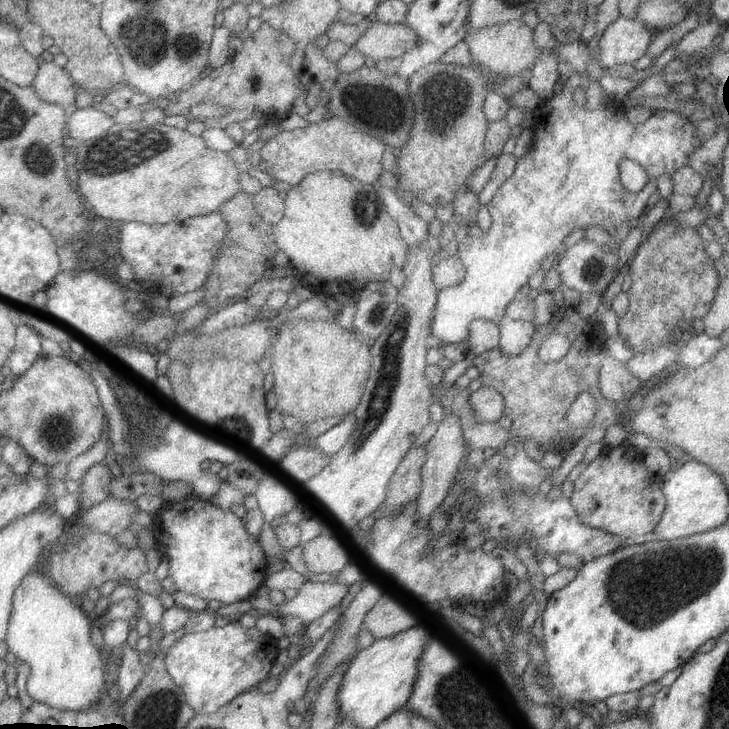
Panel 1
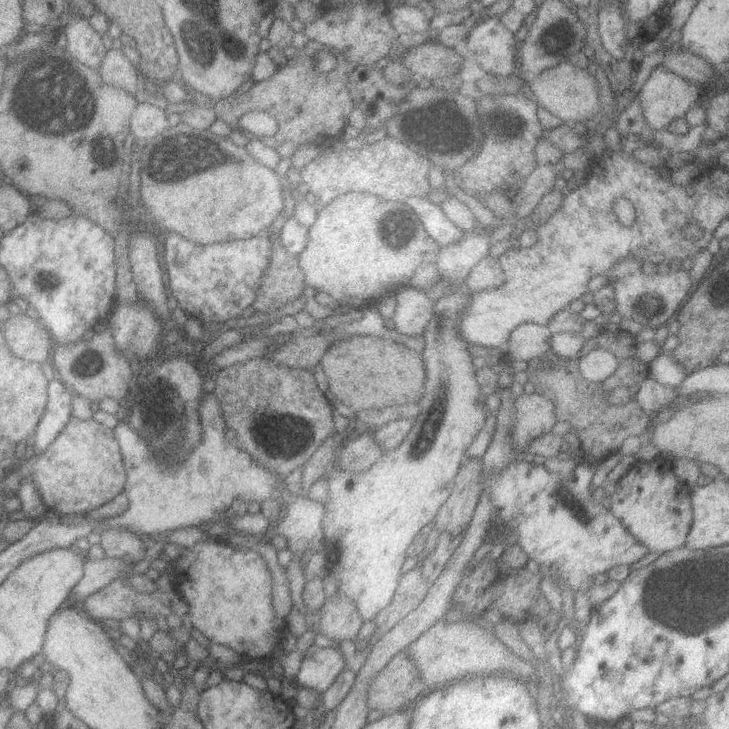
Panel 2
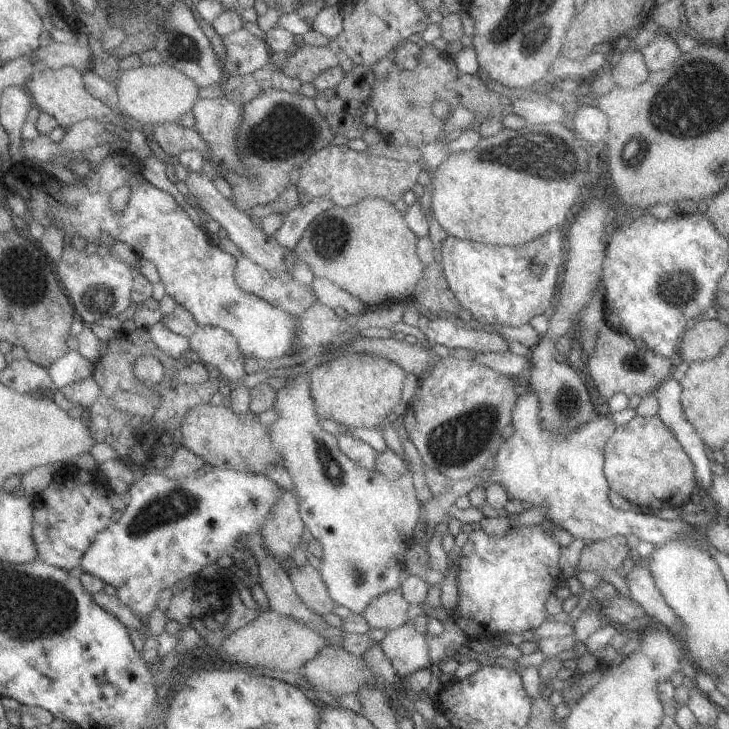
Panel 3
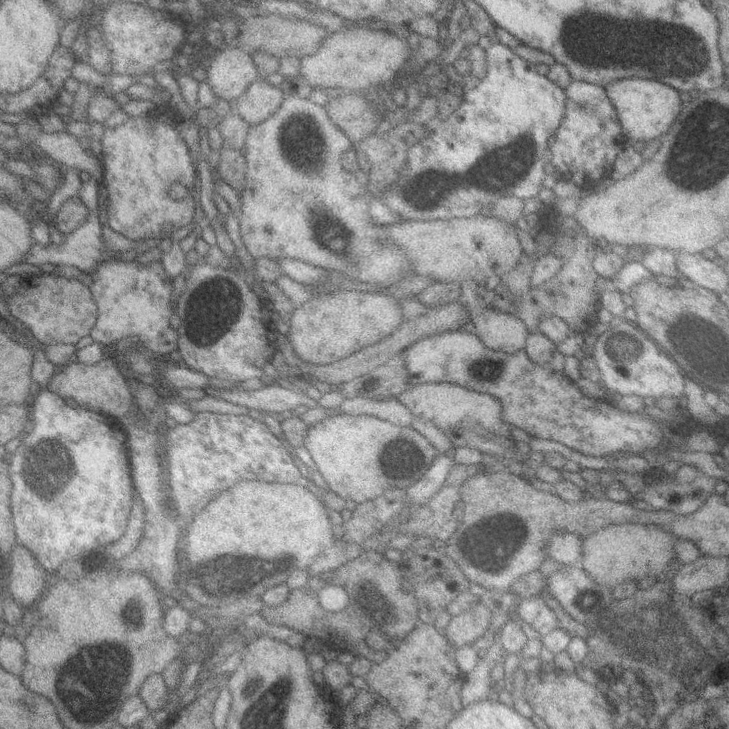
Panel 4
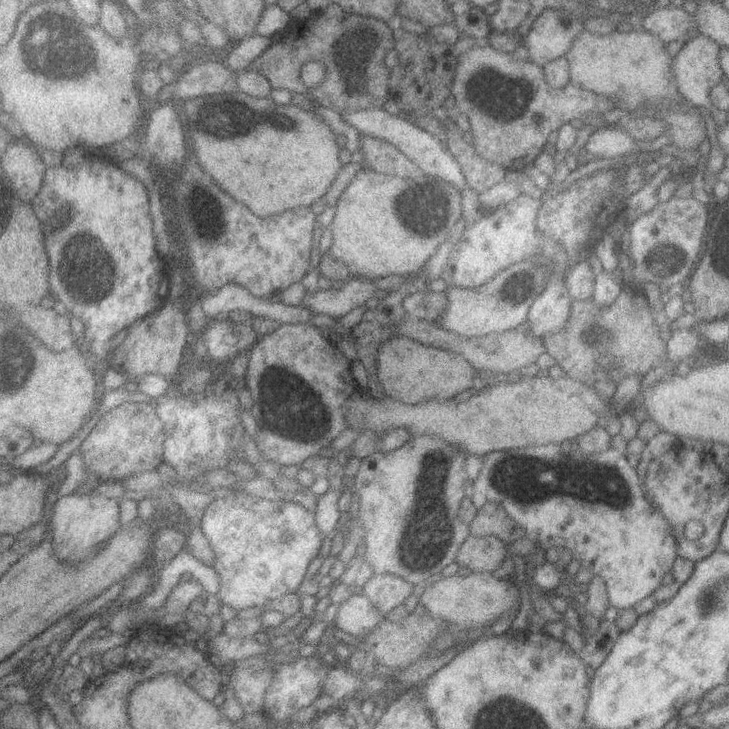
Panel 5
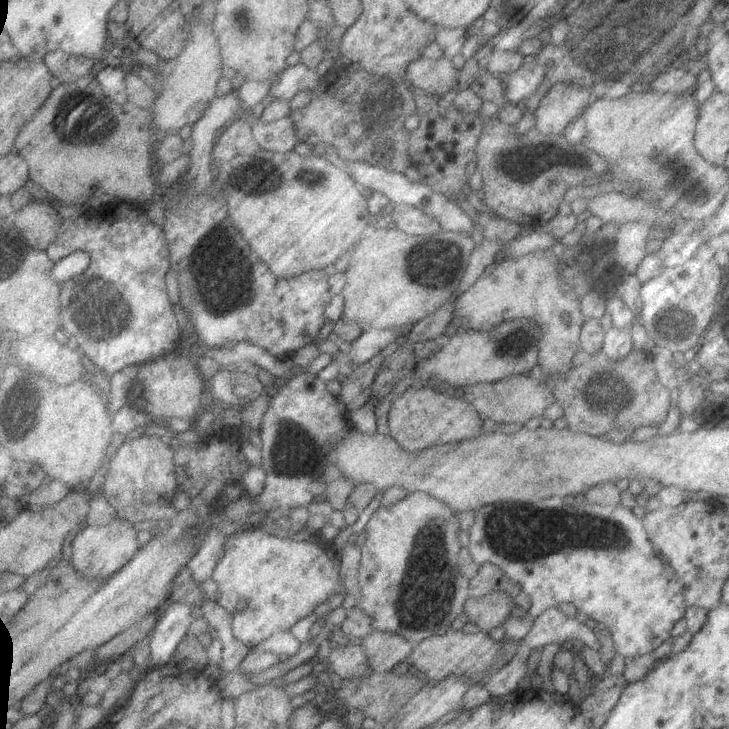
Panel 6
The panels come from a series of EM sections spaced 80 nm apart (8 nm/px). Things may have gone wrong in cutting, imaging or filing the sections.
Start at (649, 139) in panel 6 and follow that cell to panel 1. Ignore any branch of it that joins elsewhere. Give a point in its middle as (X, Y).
(507, 48)

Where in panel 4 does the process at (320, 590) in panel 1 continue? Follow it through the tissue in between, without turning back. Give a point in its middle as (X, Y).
(231, 71)

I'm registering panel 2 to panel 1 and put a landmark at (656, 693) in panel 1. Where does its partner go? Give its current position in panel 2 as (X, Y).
(710, 698)

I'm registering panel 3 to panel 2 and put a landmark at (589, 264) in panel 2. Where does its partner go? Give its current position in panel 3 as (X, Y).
(154, 260)

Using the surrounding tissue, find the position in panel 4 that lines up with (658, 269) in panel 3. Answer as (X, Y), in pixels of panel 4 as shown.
(74, 482)

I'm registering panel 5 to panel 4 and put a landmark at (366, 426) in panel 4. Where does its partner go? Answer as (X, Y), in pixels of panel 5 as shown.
(406, 257)

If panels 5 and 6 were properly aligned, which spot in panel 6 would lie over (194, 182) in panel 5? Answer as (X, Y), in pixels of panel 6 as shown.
(216, 239)

